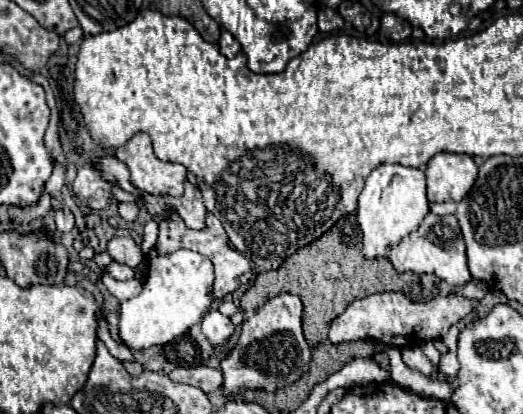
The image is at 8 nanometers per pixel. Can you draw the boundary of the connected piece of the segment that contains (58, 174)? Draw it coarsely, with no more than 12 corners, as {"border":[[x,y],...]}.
{"border":[[54,160],[52,176],[46,180],[46,192],[58,196],[64,186],[64,166]]}

